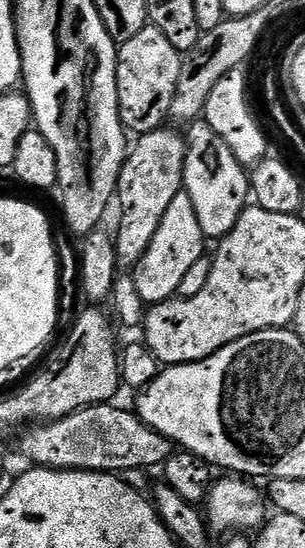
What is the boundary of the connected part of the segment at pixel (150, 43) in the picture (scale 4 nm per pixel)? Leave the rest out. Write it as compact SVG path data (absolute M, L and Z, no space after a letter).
M147 26L117 49L117 93L121 123L130 133L153 132L170 119L172 99L182 64L182 53L167 42L158 28Z

